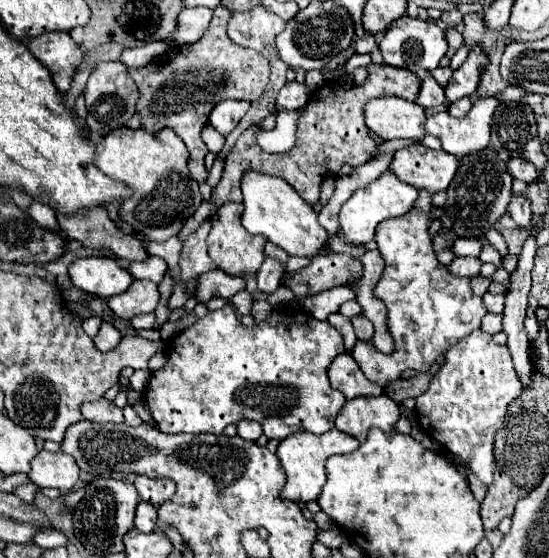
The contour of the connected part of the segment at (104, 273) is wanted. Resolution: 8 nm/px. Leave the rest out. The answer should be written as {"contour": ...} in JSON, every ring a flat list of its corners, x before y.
{"contour":[[84,257,70,265,72,283,88,293,112,297,126,291,134,277,112,257]]}

